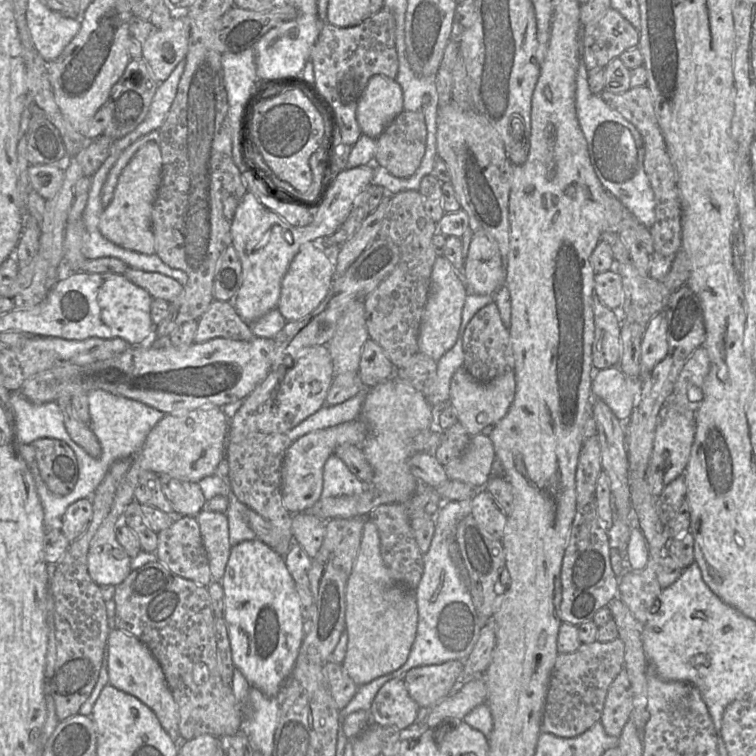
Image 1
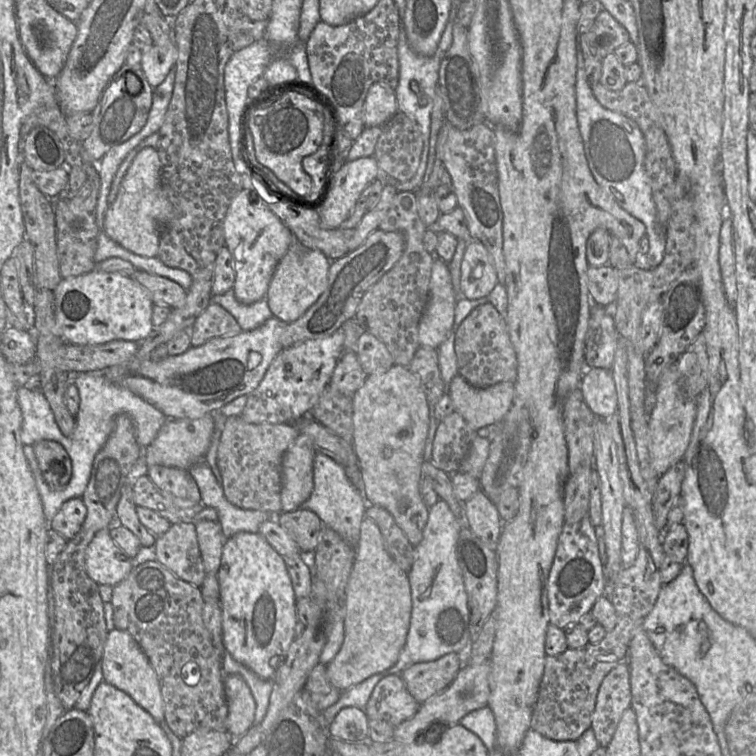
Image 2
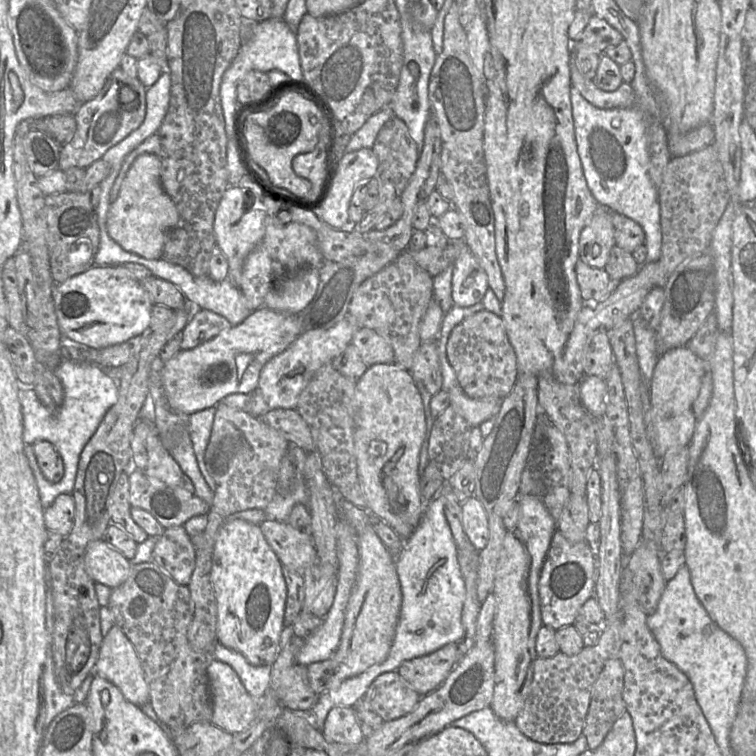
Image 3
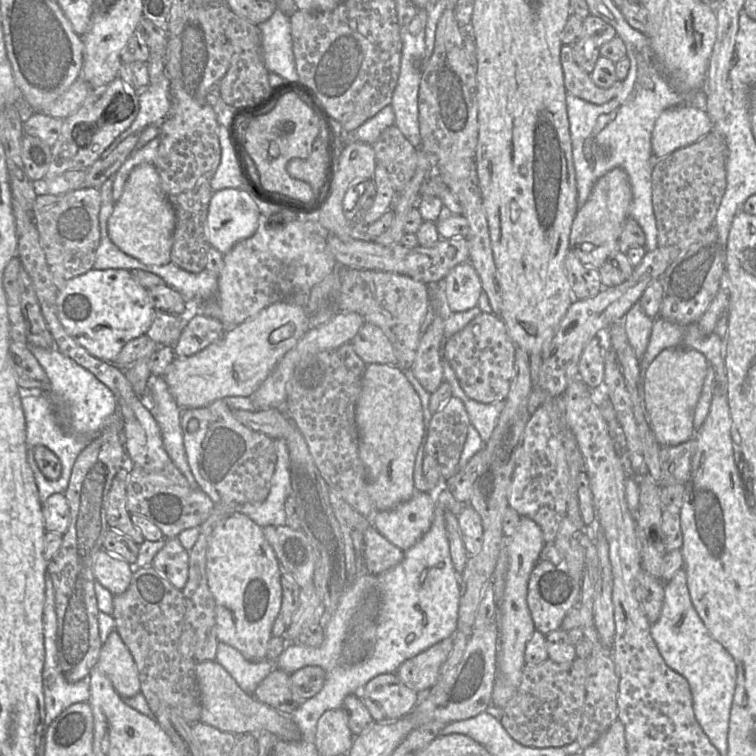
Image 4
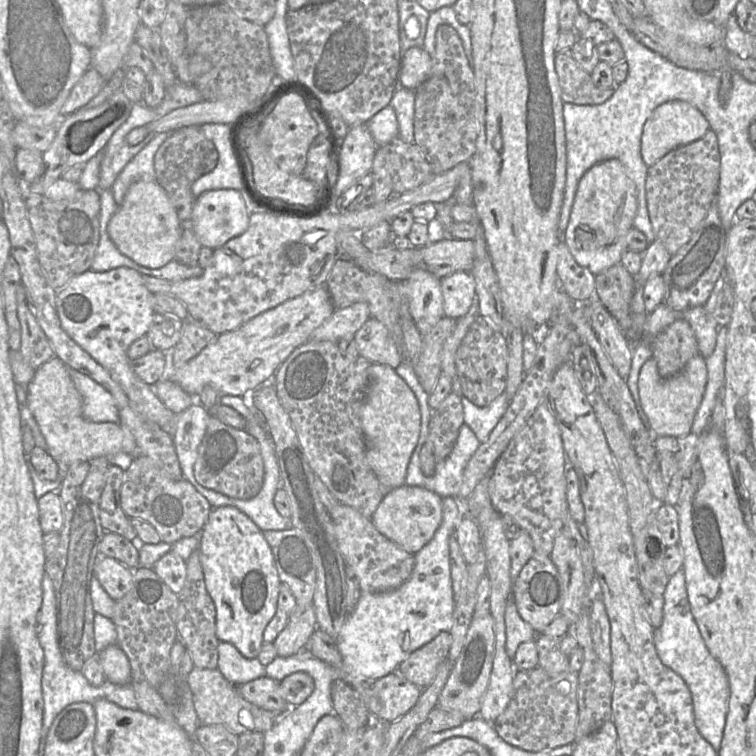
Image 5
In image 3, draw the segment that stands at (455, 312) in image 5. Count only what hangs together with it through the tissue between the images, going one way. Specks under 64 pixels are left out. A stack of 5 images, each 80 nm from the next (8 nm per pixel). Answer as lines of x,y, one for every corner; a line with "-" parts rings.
464,248
454,262
451,297
454,305
472,306
482,301
489,289
488,277
475,256

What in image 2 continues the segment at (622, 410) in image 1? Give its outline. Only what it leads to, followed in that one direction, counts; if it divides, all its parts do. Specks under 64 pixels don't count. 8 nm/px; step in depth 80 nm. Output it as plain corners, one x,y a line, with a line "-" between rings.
587,368
579,389
591,412
601,419
613,417
618,410
618,396
611,369

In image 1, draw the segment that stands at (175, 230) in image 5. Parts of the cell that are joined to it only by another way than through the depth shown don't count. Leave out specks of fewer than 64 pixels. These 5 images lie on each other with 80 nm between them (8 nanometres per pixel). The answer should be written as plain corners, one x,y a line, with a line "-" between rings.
155,142
141,147
119,177
110,205
100,216
101,234
122,248
142,254
154,254
155,238
151,227
152,207
159,189
162,173
162,155

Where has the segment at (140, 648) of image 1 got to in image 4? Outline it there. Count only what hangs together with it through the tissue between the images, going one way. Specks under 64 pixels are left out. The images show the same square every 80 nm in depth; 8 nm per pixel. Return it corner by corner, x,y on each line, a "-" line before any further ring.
114,629
102,644
97,667
110,680
121,698
140,693
140,680
134,659

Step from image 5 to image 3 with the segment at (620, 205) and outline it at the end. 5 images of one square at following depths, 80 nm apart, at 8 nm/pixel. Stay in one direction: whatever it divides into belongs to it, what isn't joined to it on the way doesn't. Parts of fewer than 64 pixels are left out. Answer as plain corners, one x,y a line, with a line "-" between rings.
600,205
579,237
579,255
587,265
602,269
606,265
610,250
616,245
611,209

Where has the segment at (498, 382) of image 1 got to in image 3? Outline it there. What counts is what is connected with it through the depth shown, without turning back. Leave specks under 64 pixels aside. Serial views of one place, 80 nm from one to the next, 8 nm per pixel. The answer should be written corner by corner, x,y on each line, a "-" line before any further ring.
459,385
447,392
450,396
450,405
472,427
478,427
485,420
496,416
503,400
499,397
471,398

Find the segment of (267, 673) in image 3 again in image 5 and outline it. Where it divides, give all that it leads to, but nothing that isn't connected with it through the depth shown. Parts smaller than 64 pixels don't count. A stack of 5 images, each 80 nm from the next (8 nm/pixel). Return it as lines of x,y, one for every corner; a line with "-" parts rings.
229,642
218,643
218,670
233,685
241,685
265,676
266,666
257,658
246,658

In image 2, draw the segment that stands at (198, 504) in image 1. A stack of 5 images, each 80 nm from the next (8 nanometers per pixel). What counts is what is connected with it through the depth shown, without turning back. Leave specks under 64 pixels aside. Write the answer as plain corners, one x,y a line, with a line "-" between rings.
153,465
147,468
147,475
159,489
170,494
177,505
191,507
201,502
198,485
189,470

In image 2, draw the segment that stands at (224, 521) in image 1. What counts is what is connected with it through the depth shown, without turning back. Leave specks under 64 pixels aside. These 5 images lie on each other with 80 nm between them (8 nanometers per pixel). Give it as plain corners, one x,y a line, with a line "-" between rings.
218,521
195,522
197,540
206,573
217,575
226,537

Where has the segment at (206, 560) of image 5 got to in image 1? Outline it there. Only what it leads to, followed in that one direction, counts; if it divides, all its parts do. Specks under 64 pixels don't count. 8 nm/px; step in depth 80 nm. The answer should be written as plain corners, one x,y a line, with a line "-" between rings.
259,539
246,540
231,547
223,577
224,619
235,666
248,682
270,697
276,697
289,678
305,636
299,593
283,556

